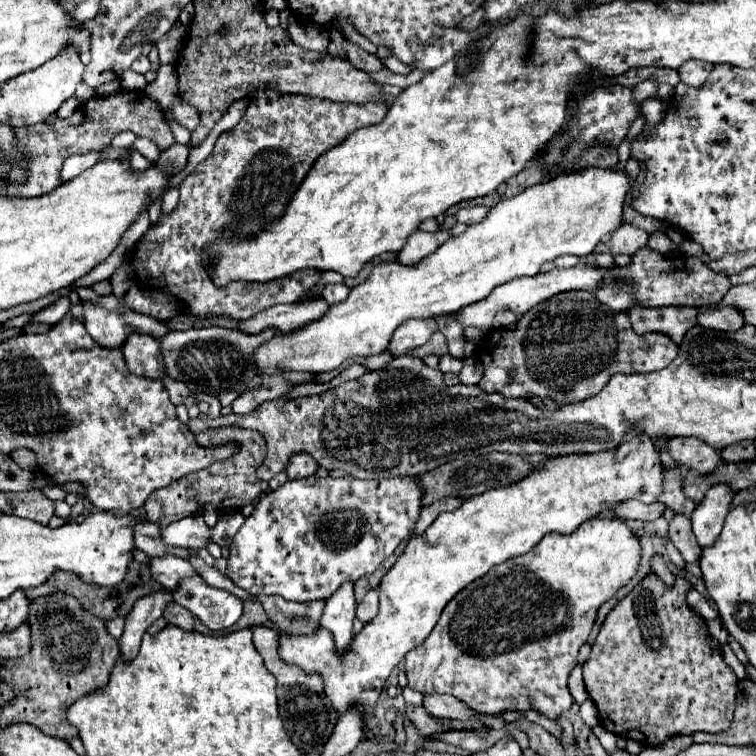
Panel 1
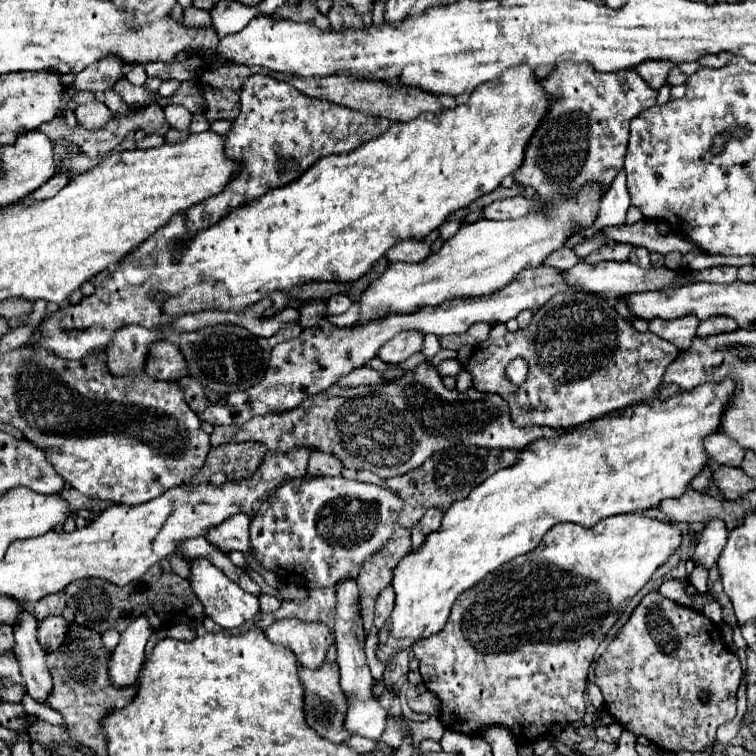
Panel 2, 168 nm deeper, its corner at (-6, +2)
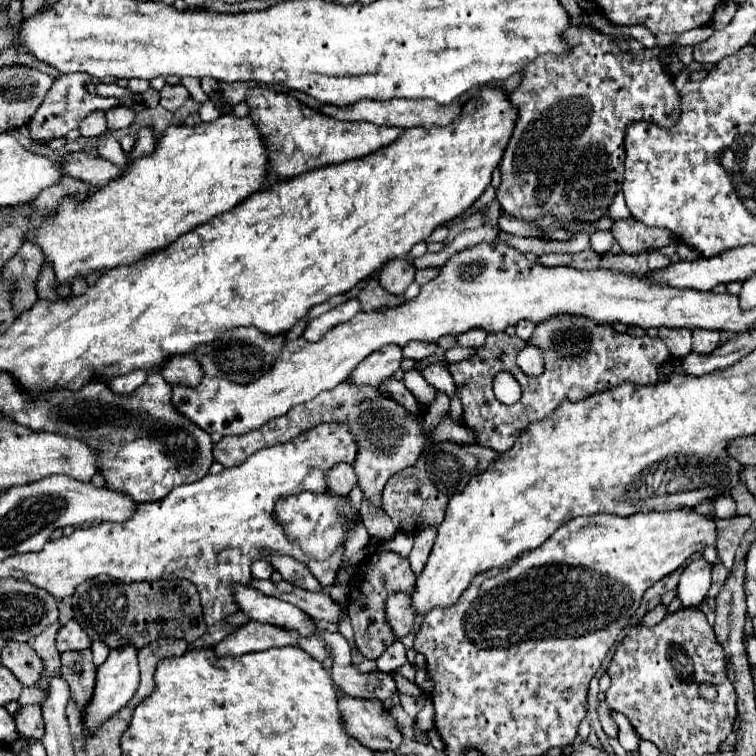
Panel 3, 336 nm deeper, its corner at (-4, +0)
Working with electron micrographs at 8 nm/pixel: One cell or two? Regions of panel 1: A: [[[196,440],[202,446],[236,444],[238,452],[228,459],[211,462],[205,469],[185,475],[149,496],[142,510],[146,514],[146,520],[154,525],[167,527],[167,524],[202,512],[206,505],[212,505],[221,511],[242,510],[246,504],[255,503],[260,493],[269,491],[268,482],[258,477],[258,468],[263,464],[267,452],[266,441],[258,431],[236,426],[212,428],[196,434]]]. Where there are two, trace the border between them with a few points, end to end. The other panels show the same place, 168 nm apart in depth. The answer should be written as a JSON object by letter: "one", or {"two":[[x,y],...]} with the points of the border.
{"A":"one"}

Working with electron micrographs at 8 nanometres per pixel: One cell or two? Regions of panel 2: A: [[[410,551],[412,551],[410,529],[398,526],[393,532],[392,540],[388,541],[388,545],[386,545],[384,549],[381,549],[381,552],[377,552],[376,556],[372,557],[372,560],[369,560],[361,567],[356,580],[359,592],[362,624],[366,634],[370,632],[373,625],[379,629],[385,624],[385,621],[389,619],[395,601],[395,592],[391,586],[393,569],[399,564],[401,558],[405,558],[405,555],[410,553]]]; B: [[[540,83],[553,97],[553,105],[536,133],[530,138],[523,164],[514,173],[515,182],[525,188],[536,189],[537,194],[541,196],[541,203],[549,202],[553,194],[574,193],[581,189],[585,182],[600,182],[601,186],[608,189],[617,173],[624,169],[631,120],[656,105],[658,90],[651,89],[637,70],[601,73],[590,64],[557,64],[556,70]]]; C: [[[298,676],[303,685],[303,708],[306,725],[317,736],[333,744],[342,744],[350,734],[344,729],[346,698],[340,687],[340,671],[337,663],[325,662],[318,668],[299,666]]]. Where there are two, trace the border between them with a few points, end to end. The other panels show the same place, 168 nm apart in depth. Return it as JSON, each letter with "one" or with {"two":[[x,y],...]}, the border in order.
{"A":{"two":[[390,585],[376,597],[373,608],[374,624]]},"B":"one","C":"one"}

